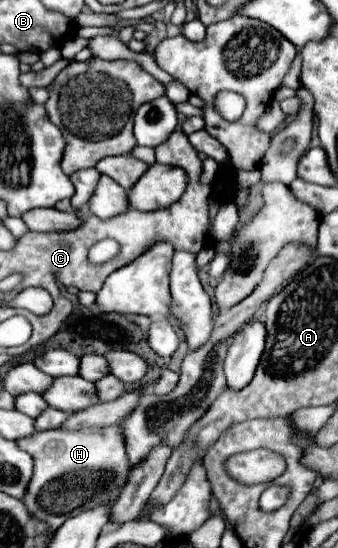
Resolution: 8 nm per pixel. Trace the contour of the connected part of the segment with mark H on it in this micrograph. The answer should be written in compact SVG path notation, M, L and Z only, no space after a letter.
M107 426L93 432L37 432L35 436L19 440L17 446L27 450L35 462L27 496L23 496L21 502L31 512L31 516L47 524L49 532L55 532L67 518L77 516L85 508L117 500L131 468L119 426Z

